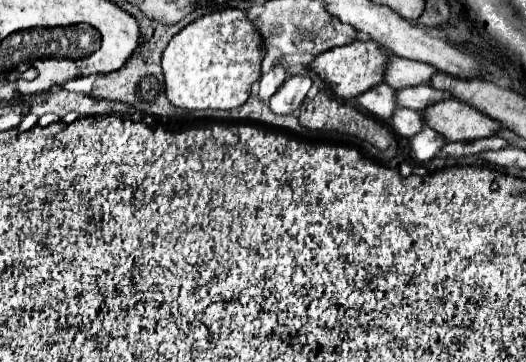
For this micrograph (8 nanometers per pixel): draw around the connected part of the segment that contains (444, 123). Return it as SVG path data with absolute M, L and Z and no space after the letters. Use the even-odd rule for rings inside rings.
M444 99L422 111L422 121L426 127L440 133L446 141L472 141L494 135L502 125L476 113L470 105L462 101Z

